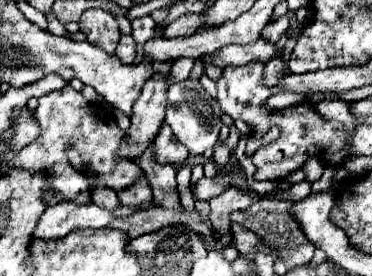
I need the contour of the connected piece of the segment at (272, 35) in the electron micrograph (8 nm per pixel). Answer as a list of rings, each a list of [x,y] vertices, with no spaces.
[[[280,16],[276,22],[268,24],[266,30],[262,32],[262,38],[275,44],[284,30],[288,30],[288,16]]]

